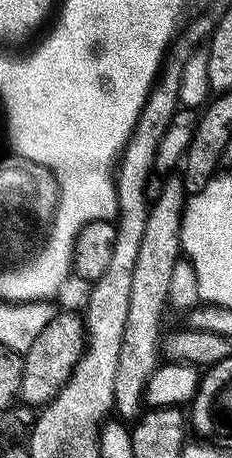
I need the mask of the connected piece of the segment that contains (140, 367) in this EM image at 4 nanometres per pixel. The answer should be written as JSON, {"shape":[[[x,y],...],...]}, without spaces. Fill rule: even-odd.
{"shape":[[[169,177],[163,186],[159,200],[151,203],[146,222],[146,232],[142,238],[142,248],[135,261],[134,276],[131,277],[130,308],[127,312],[126,328],[123,329],[122,347],[118,358],[118,367],[114,376],[115,413],[121,419],[139,419],[145,409],[144,390],[150,376],[159,365],[162,350],[160,324],[162,314],[172,288],[174,270],[180,260],[181,220],[186,205],[186,191],[183,179]]]}

